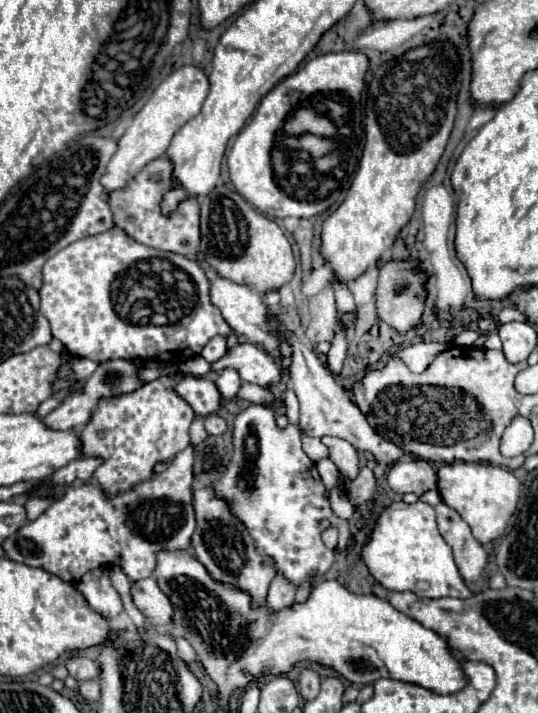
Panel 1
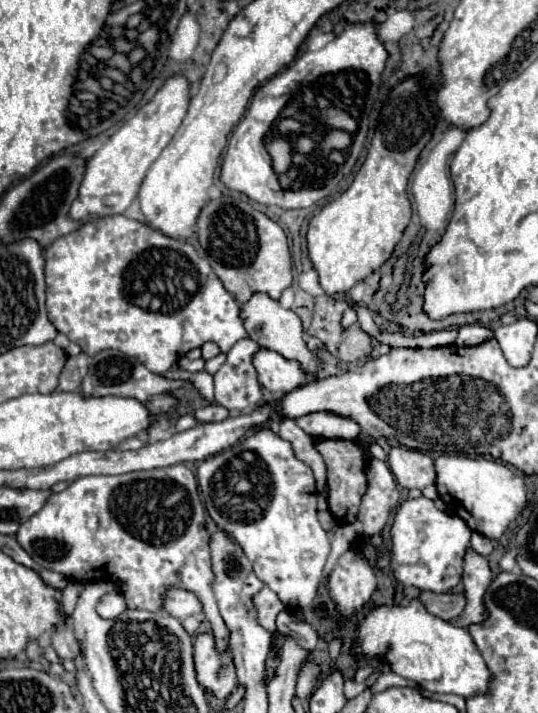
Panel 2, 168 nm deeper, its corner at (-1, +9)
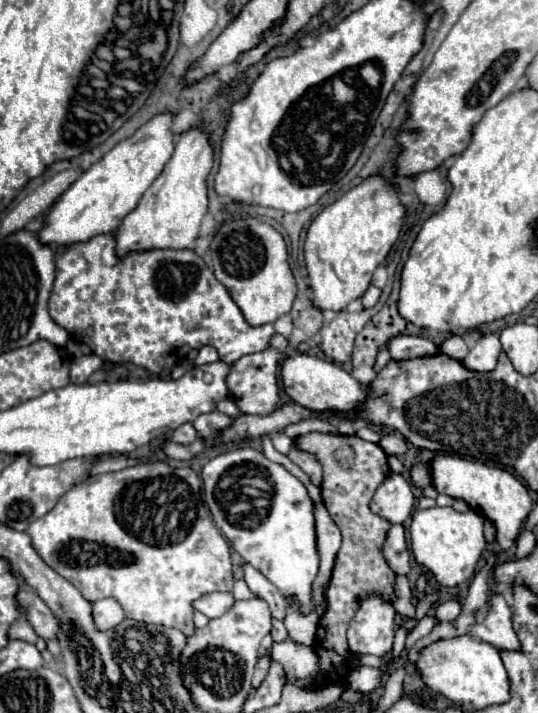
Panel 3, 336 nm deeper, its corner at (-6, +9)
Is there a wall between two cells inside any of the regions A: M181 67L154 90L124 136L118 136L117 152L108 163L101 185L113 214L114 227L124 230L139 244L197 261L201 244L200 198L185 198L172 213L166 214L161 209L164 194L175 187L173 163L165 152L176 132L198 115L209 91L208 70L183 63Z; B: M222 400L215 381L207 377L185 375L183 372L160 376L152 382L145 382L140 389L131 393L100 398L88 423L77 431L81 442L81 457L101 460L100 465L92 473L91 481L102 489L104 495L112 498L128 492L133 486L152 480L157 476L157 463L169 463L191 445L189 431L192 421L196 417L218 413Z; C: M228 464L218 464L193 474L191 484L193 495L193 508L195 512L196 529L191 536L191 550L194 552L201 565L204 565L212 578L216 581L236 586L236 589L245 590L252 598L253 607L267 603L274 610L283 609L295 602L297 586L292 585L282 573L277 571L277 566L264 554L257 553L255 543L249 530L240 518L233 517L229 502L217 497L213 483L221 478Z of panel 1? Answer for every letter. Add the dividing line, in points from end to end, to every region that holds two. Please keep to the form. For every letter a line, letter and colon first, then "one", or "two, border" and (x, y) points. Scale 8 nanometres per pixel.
A: two, border (164, 155), (152, 159), (121, 188), (114, 189), (106, 194)
B: two, border (185, 375), (174, 388), (197, 416)
C: two, border (277, 571), (269, 581), (265, 602)

